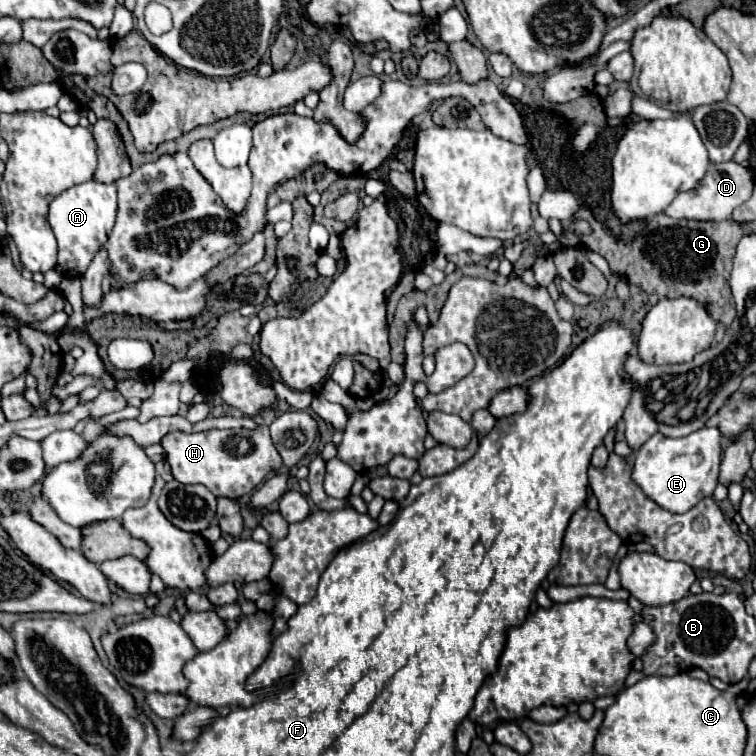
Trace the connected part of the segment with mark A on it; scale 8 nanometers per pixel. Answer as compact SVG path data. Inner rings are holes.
M89 181L75 185L55 197L49 205L49 223L59 243L57 271L65 277L81 277L93 261L97 249L107 243L117 215L117 187Z

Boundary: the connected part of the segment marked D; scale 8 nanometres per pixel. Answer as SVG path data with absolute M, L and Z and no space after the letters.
M729 161L721 165L709 165L705 179L691 191L683 191L675 197L675 201L667 207L665 215L673 219L695 219L695 221L725 221L731 219L733 209L743 205L753 191L755 175L751 169Z

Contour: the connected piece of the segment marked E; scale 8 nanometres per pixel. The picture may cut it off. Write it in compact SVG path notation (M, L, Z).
M703 427L679 439L655 433L635 453L633 481L663 509L671 513L685 513L701 499L713 495L719 477L719 461L721 461L721 433L715 427Z

